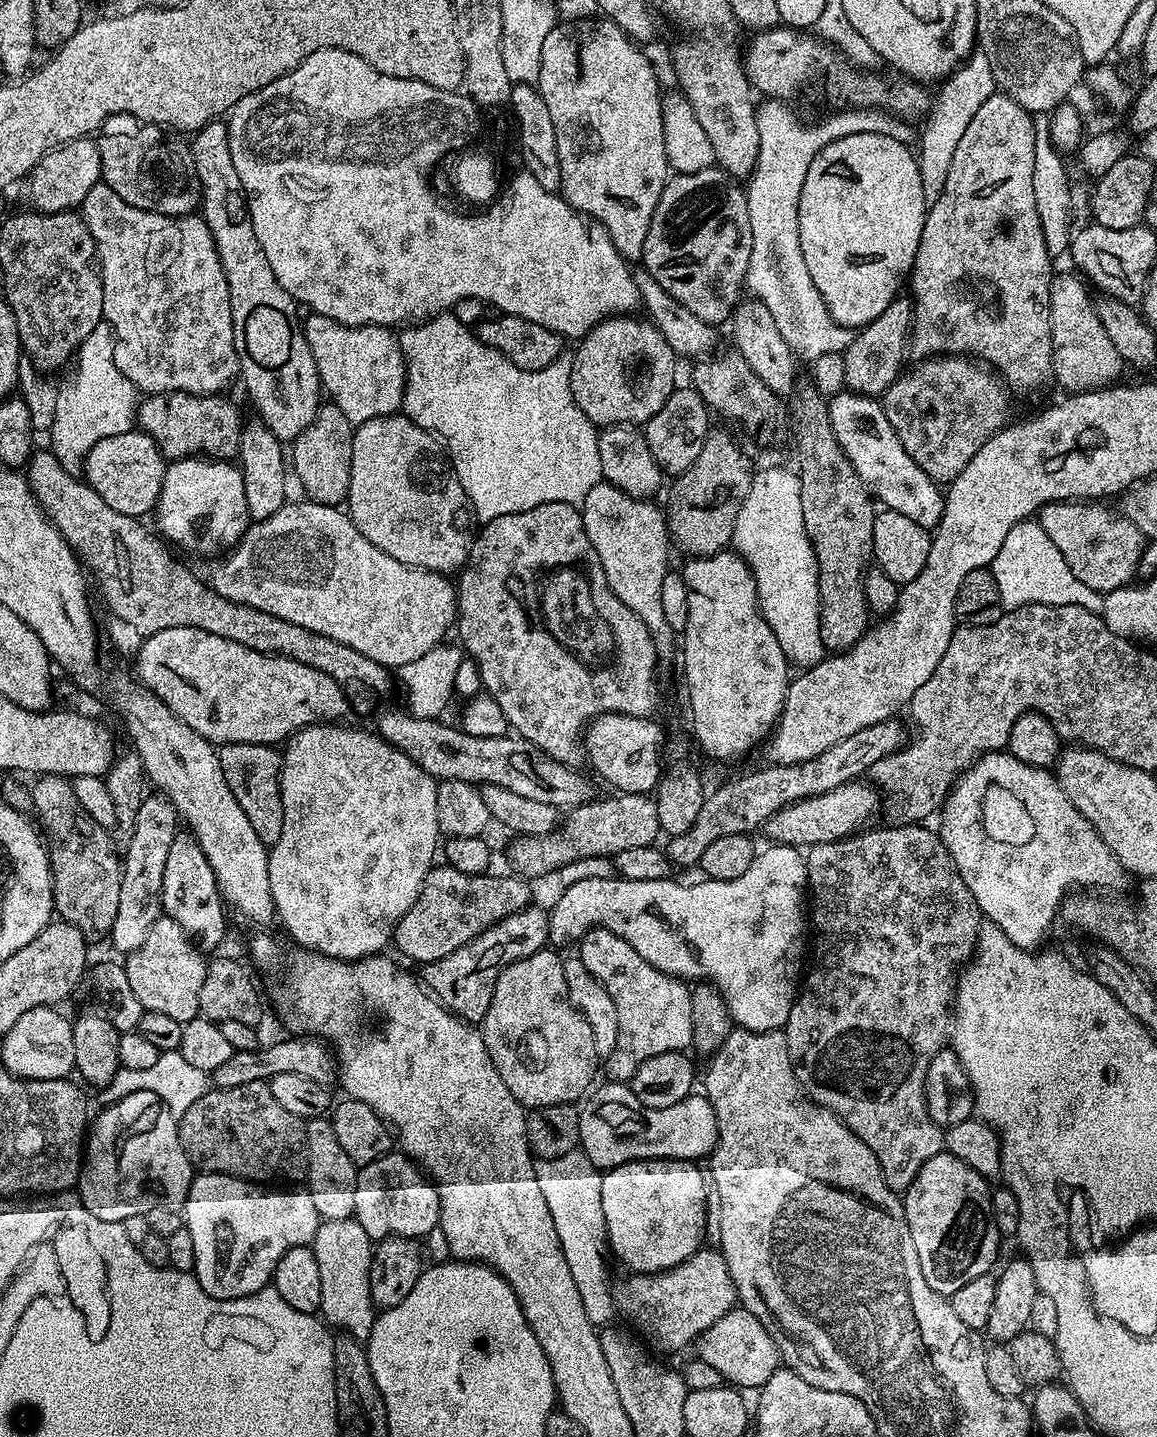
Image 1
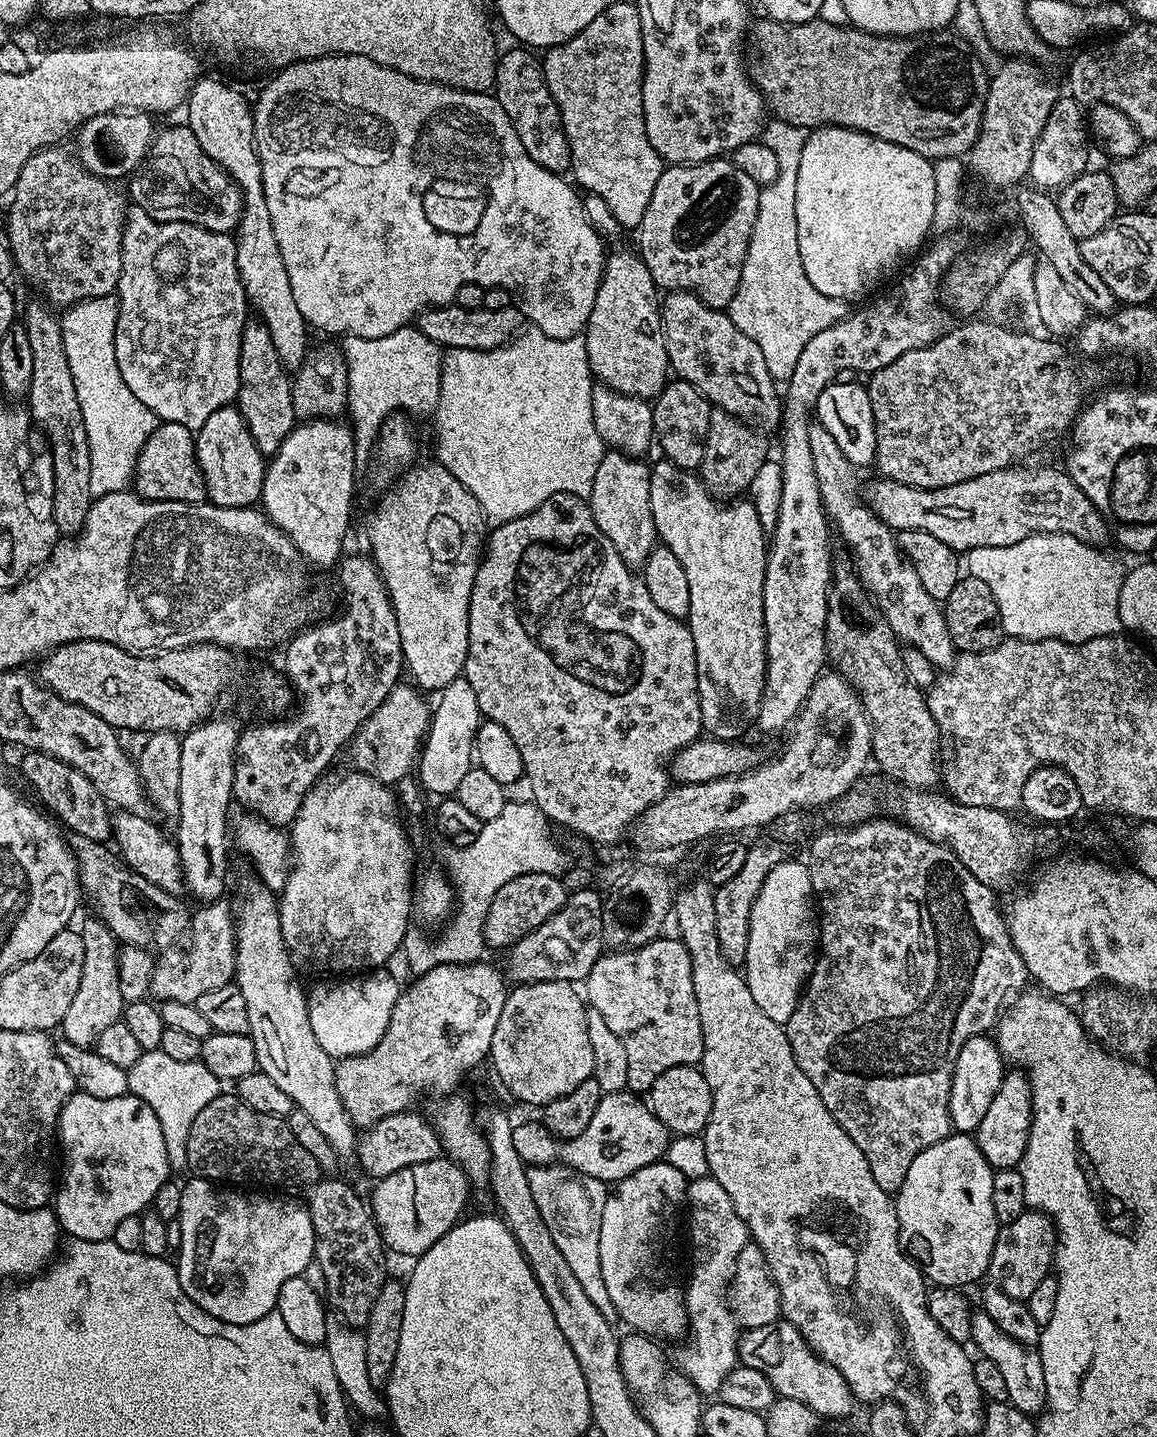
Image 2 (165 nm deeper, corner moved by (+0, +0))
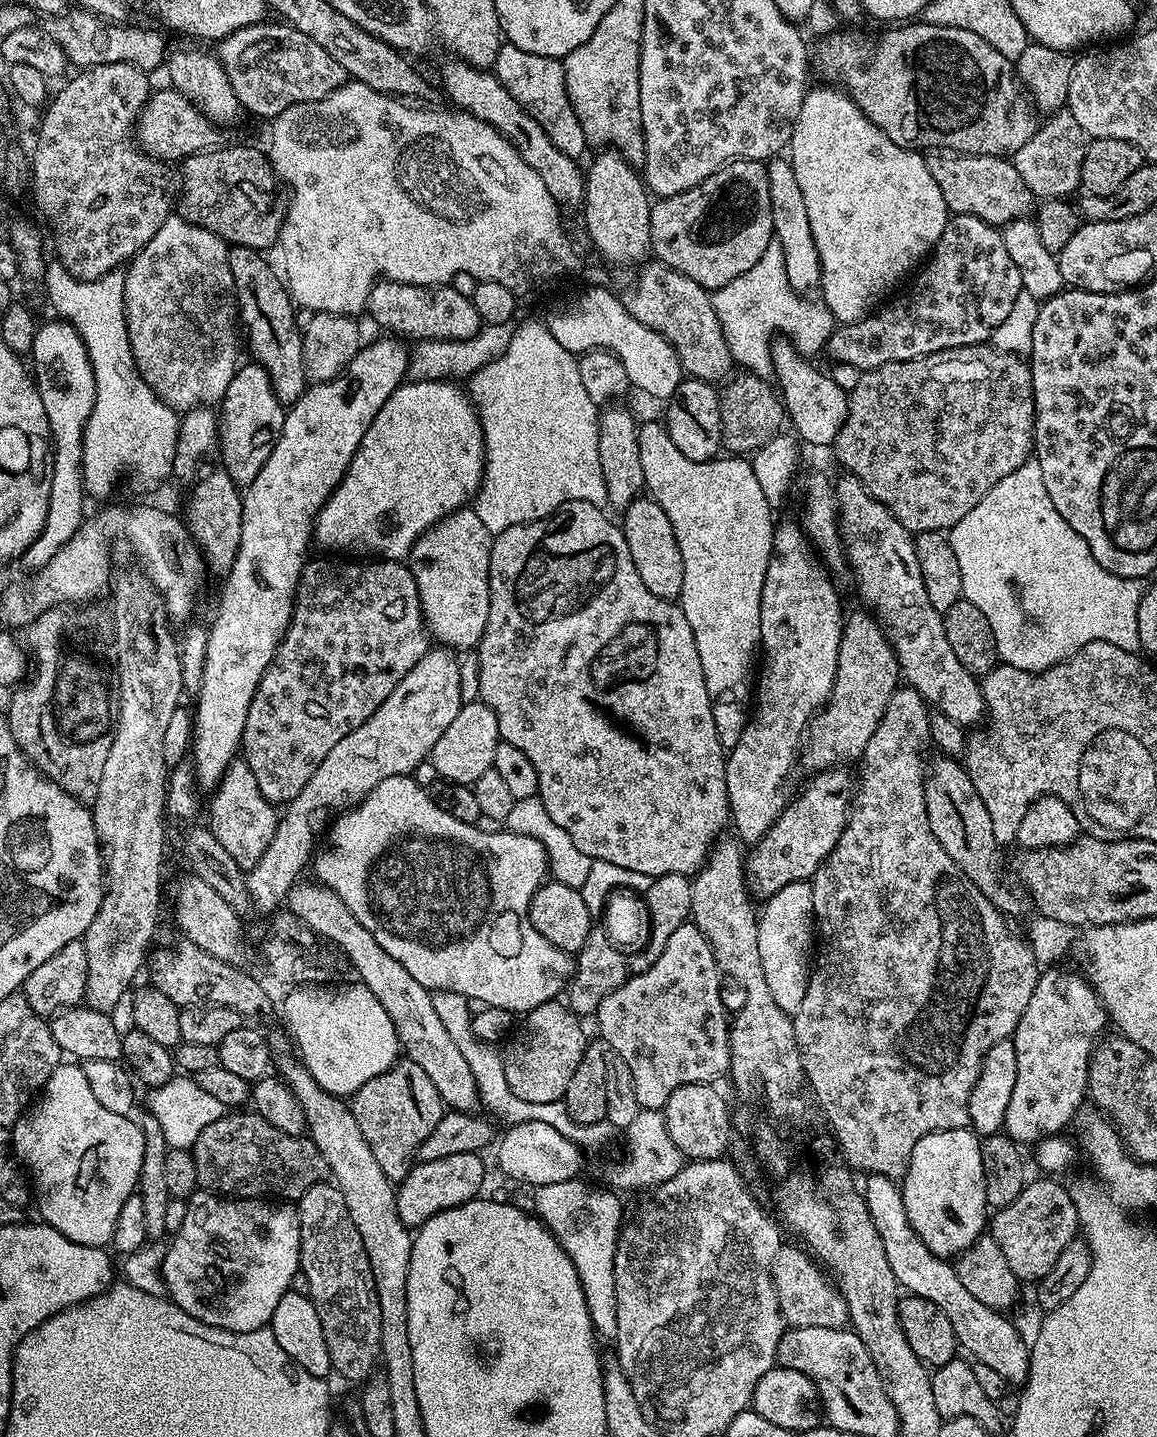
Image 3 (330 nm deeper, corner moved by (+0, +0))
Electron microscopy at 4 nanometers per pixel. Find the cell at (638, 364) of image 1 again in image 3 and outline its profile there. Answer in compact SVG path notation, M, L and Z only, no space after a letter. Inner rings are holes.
M600 150L595 155L592 165L587 165L586 168L587 186L582 205L588 236L596 243L602 259L609 260L620 268L628 268L636 263L639 265L645 259L643 256L649 255L652 247L650 193L641 173L625 162L619 152Z

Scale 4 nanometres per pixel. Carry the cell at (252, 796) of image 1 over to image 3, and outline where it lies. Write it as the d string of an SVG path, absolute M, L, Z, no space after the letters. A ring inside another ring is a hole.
M372 558L369 561L369 564L335 564L332 560L320 560L317 564L305 563L304 573L300 575L300 584L296 587L292 621L250 702L242 741L242 759L248 764L250 774L254 774L258 790L262 790L264 797L273 806L287 806L302 790L302 786L310 782L310 774L314 774L314 770L322 766L322 758L326 758L326 754L330 754L330 750L334 750L336 743L342 742L346 734L358 730L358 726L362 726L362 722L366 722L374 714L374 710L378 710L378 706L382 706L382 702L390 698L394 686L398 686L398 682L402 682L402 678L406 678L410 670L414 670L416 663L429 650L430 637L428 629L424 626L424 613L420 610L420 599L411 568L407 563L395 560Z

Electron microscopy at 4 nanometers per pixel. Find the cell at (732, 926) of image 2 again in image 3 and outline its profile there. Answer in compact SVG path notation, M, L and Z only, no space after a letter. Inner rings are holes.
M843 767L829 768L826 772L817 772L811 777L808 789L797 800L789 799L779 818L766 830L761 840L751 845L752 853L747 853L744 860L744 879L748 885L748 891L757 901L763 902L770 899L778 890L782 890L788 884L811 881L820 868L820 863L834 850L838 838L848 821L850 811L850 793L853 791L853 781L848 781L848 776Z

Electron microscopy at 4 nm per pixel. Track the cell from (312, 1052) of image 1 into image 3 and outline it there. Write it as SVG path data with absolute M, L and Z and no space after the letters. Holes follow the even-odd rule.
M407 1058L397 1059L392 1067L370 1078L370 1082L353 1092L350 1107L354 1122L358 1122L358 1130L362 1130L362 1138L366 1138L378 1166L382 1166L382 1174L393 1182L408 1177L422 1142L430 1138L446 1111L446 1105L438 1090L434 1090L434 1082L430 1082L426 1070Z

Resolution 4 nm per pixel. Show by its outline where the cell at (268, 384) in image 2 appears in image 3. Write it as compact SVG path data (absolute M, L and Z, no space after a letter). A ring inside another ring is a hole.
M232 246L228 249L230 274L234 274L238 320L243 327L244 324L248 327L251 359L264 367L281 404L291 406L306 391L302 328L299 323L296 325L297 309L285 281L278 275L277 269L275 272L260 256L263 255L257 249L246 246Z

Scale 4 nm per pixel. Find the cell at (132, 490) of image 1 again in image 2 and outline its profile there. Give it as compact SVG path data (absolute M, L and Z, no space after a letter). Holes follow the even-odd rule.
M178 422L157 423L154 434L146 438L136 460L134 491L144 500L173 500L187 504L201 503L208 488L196 457L196 438L193 429L178 426Z

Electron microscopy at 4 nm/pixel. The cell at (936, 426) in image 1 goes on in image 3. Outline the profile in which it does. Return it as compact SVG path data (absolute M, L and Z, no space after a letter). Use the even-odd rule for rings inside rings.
M991 343L971 344L970 346L962 346L961 348L951 348L950 350L942 350L935 352L929 356L919 356L913 360L899 360L898 362L886 362L877 368L870 368L862 371L861 378L858 379L858 386L848 392L848 413L844 419L844 425L838 430L834 441L834 449L836 448L836 456L845 464L847 471L851 475L856 476L862 482L862 486L873 496L878 502L882 502L882 506L886 506L890 510L890 514L894 514L894 518L898 518L898 522L902 522L902 526L906 526L906 530L913 534L921 532L944 532L951 530L958 522L962 522L962 518L966 518L966 514L970 514L970 510L974 510L974 506L978 506L978 502L993 488L998 482L1002 482L1002 478L1006 478L1006 474L1014 474L1014 470L1018 470L1018 466L1022 466L1033 455L1034 452L1034 433L1036 430L1036 403L1034 402L1034 394L1032 393L1032 369L1029 361L1023 355L1015 352L1003 352L1000 348L993 348Z

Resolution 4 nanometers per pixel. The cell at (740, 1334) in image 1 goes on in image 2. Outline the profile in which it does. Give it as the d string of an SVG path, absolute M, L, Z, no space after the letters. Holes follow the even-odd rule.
M780 1322L747 1329L738 1340L738 1360L743 1367L766 1374L783 1399L802 1402L821 1418L848 1416L852 1412L854 1397L842 1374L808 1345L793 1324Z

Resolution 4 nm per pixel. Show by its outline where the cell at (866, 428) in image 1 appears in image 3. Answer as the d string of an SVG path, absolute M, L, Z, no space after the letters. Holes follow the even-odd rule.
M780 338L772 346L774 380L784 401L787 419L796 427L795 435L808 444L831 445L848 413L848 392L839 388L831 375L819 372L801 356L787 339Z

